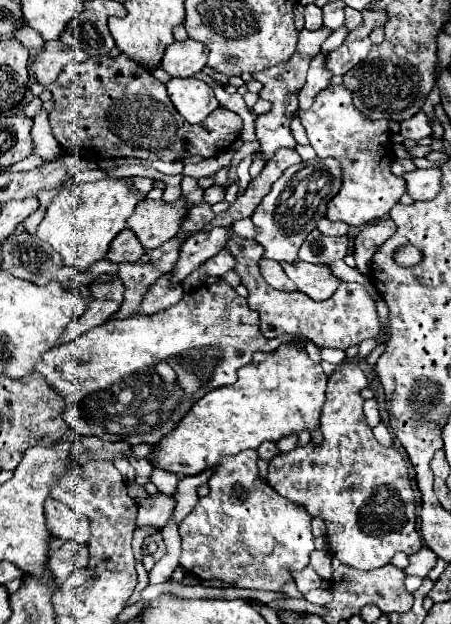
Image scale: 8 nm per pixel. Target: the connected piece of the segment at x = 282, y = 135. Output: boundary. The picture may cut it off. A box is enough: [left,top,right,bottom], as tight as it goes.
[252,25,332,159]

